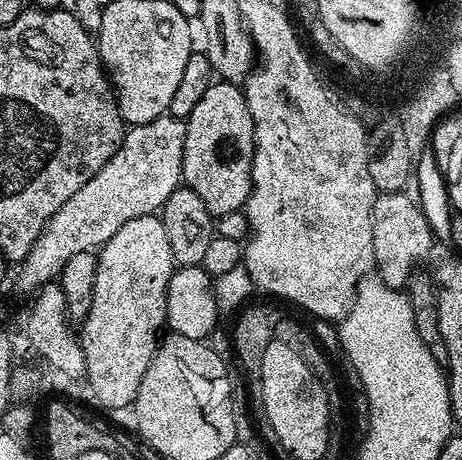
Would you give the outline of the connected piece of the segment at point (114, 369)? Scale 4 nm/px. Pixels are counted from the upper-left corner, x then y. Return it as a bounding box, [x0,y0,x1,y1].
[81,214,176,408]

